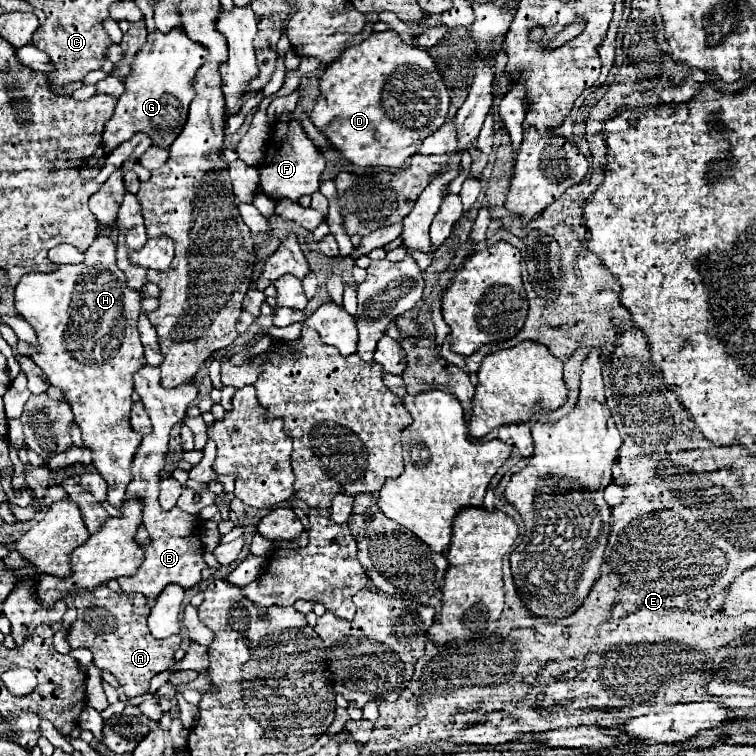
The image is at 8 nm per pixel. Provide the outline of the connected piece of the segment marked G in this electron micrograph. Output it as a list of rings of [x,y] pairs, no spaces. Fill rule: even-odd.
[[[172,29],[170,33],[148,33],[144,47],[132,63],[132,73],[124,81],[126,91],[118,99],[116,109],[104,127],[102,147],[106,147],[106,153],[128,141],[138,131],[148,133],[154,145],[168,147],[186,123],[188,105],[196,95],[192,89],[192,77],[204,63],[204,57],[208,57],[208,49],[192,41],[184,29]]]

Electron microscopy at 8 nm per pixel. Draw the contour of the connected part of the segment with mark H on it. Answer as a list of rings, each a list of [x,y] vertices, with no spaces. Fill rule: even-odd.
[[[102,231],[90,243],[90,249],[84,253],[84,263],[78,265],[56,265],[50,273],[26,273],[14,291],[14,307],[18,315],[22,315],[34,329],[38,337],[38,349],[28,345],[32,351],[32,361],[42,369],[48,377],[50,385],[64,391],[64,401],[70,403],[74,421],[80,425],[84,445],[94,449],[92,465],[100,471],[104,481],[108,483],[106,501],[120,509],[126,485],[130,483],[130,463],[140,445],[140,433],[134,433],[128,425],[128,413],[132,407],[132,391],[134,379],[132,373],[144,365],[144,351],[140,343],[140,335],[136,329],[136,319],[140,315],[140,293],[126,285],[124,273],[116,265],[116,245]]]

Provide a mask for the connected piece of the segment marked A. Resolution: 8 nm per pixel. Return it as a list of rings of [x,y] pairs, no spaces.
[[[100,585],[92,591],[84,591],[84,593],[76,593],[74,595],[74,605],[78,609],[78,619],[74,621],[70,633],[68,633],[68,641],[70,647],[88,647],[94,655],[94,663],[100,669],[108,669],[118,683],[122,685],[126,697],[136,697],[136,695],[144,695],[148,693],[148,683],[150,679],[164,671],[170,669],[174,665],[174,653],[181,646],[182,639],[180,635],[171,635],[165,639],[156,639],[152,637],[148,625],[146,625],[146,617],[150,613],[150,609],[146,607],[146,599],[140,593],[114,593],[110,591],[106,585]]]

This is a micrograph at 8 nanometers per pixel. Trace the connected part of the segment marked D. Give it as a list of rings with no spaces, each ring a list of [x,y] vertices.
[[[394,31],[372,33],[366,41],[348,47],[320,77],[320,95],[310,113],[316,129],[330,145],[360,167],[400,167],[410,155],[418,153],[420,143],[432,135],[446,119],[450,97],[446,85],[436,71],[432,57],[414,45],[408,45]]]

